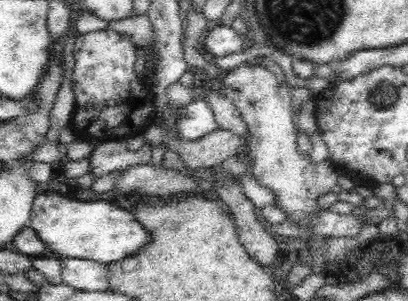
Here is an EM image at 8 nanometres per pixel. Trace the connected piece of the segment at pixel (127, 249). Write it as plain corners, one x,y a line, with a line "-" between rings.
56,193
39,194
32,203
29,225
53,256
89,259
101,264
136,255
152,238
133,213
104,200
70,200

